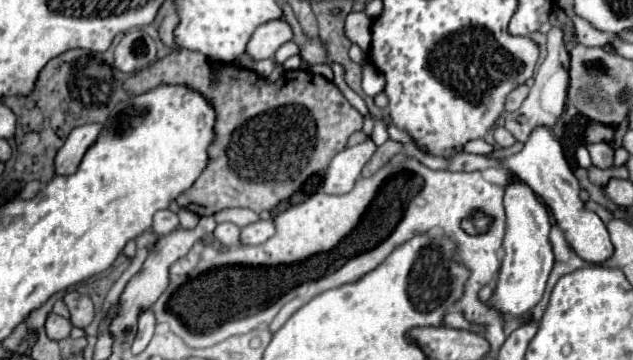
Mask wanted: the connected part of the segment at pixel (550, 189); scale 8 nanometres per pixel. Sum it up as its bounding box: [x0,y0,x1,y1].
[385,111,611,263]

